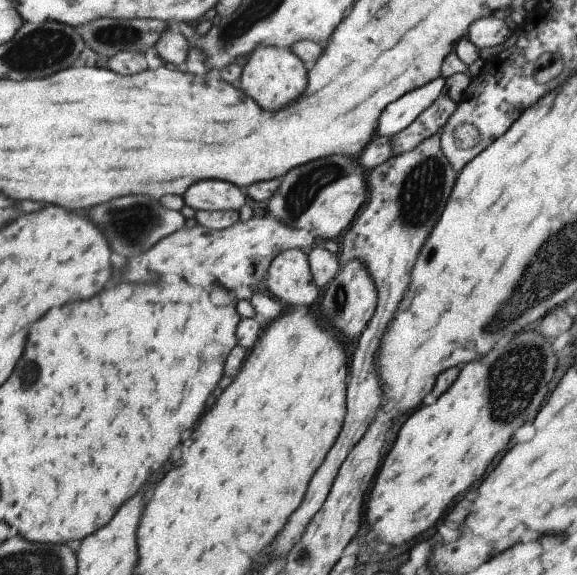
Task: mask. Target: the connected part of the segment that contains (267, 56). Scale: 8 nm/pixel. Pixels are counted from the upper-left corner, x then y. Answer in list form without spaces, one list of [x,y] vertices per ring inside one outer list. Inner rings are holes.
[[[258,45],[247,54],[238,82],[244,94],[258,102],[258,106],[264,110],[278,110],[304,90],[306,70],[290,47]]]

